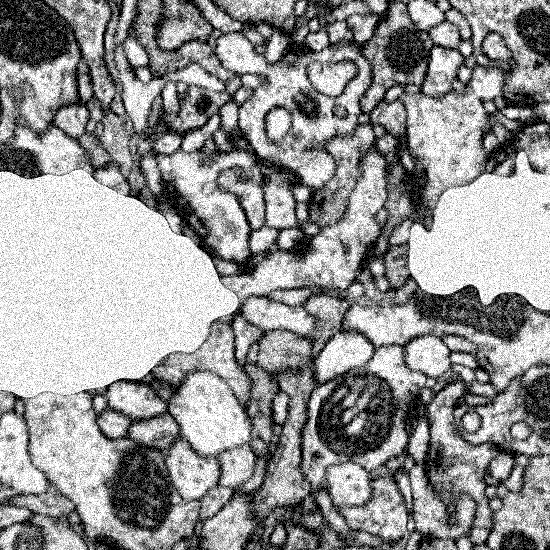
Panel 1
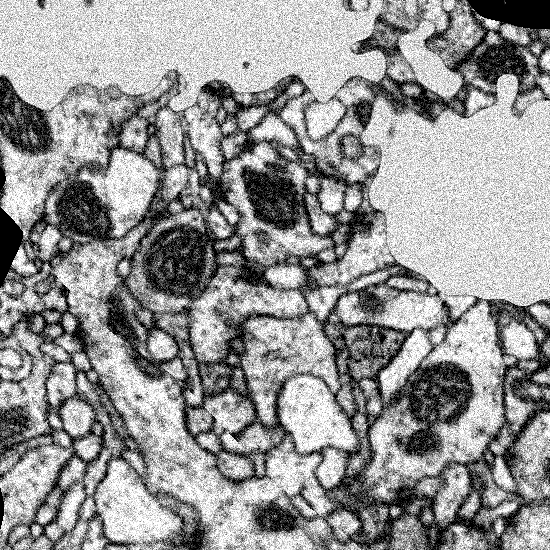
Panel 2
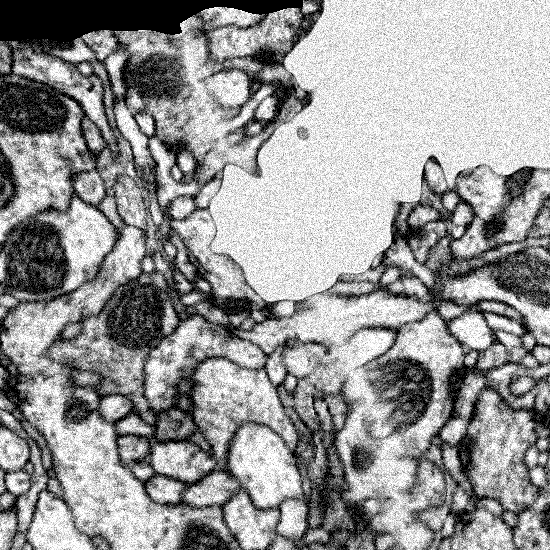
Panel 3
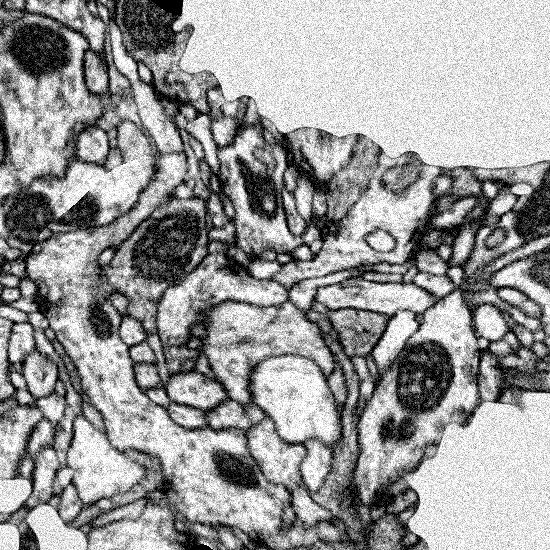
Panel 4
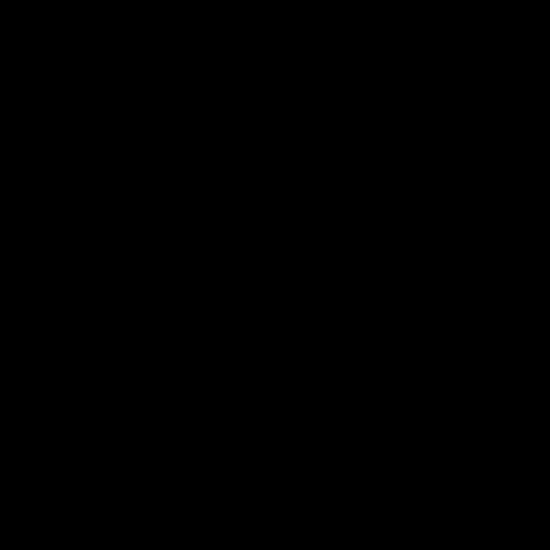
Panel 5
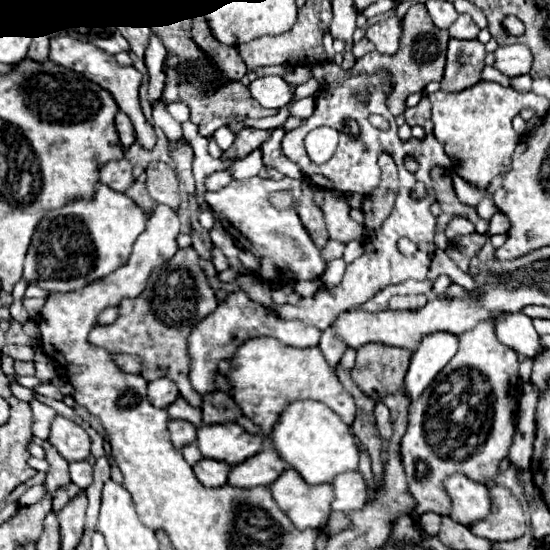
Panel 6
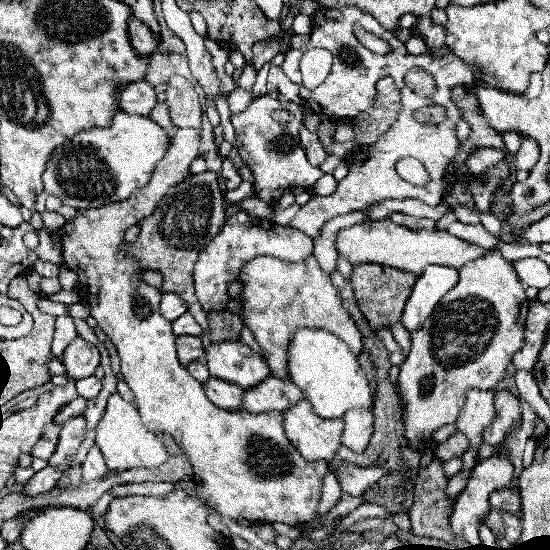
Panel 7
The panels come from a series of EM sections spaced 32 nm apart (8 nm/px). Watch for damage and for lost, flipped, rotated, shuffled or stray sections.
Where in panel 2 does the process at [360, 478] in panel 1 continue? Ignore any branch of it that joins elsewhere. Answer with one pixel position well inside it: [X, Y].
[458, 483]

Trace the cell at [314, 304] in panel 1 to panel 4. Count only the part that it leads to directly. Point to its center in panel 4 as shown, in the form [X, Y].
[372, 276]

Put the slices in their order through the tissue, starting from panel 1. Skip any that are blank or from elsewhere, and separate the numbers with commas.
1, 6, 3, 7, 4, 2

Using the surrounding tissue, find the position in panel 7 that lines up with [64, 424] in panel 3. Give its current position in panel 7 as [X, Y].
[132, 325]

